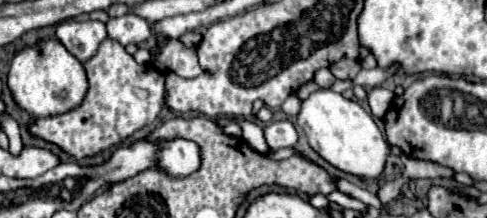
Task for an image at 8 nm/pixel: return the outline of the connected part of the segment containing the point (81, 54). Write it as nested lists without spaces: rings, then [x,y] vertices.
[[[66,21],[60,23],[56,29],[56,39],[62,41],[62,45],[80,61],[90,59],[100,41],[106,37],[106,23],[102,21]]]

